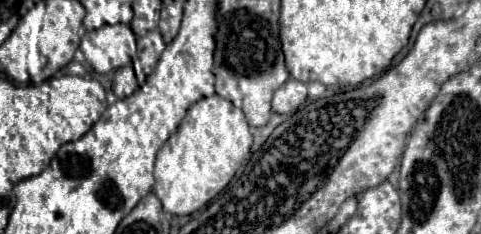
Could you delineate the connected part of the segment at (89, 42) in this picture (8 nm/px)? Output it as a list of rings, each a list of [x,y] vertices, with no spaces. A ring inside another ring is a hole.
[[[123,23],[103,25],[81,37],[81,51],[97,73],[109,73],[133,63],[137,53],[135,35],[131,27]]]

